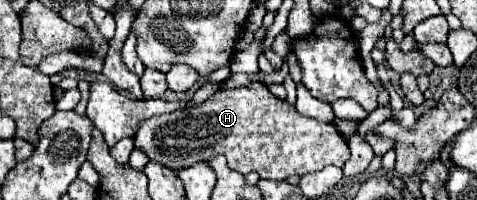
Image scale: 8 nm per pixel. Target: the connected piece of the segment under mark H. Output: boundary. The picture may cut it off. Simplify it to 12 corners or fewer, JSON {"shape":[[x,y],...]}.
{"shape":[[262,82],[140,122],[134,148],[174,172],[224,154],[286,180],[344,166],[332,122]]}

